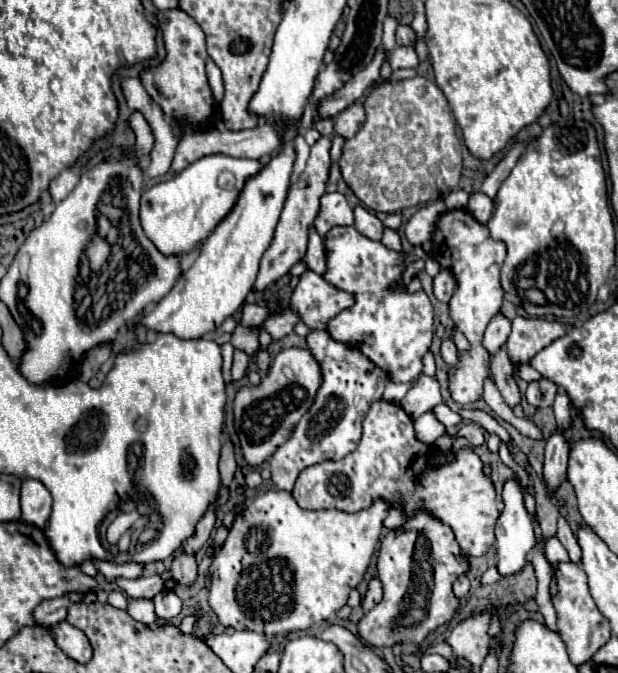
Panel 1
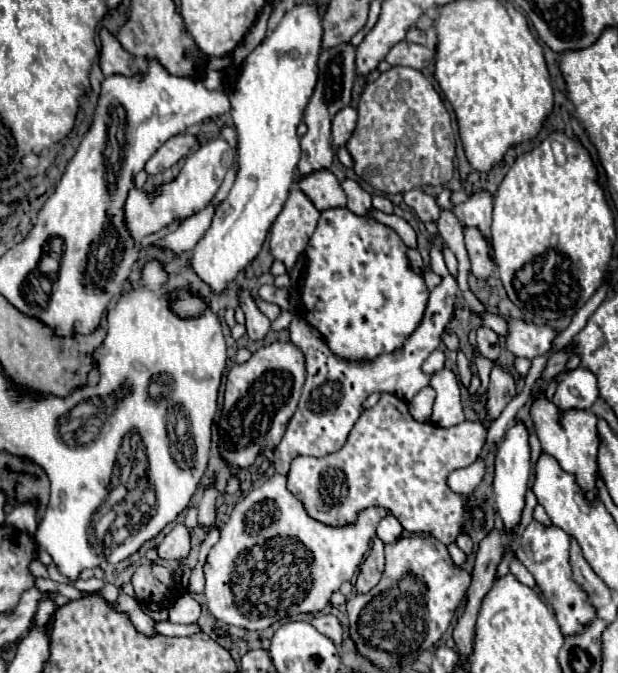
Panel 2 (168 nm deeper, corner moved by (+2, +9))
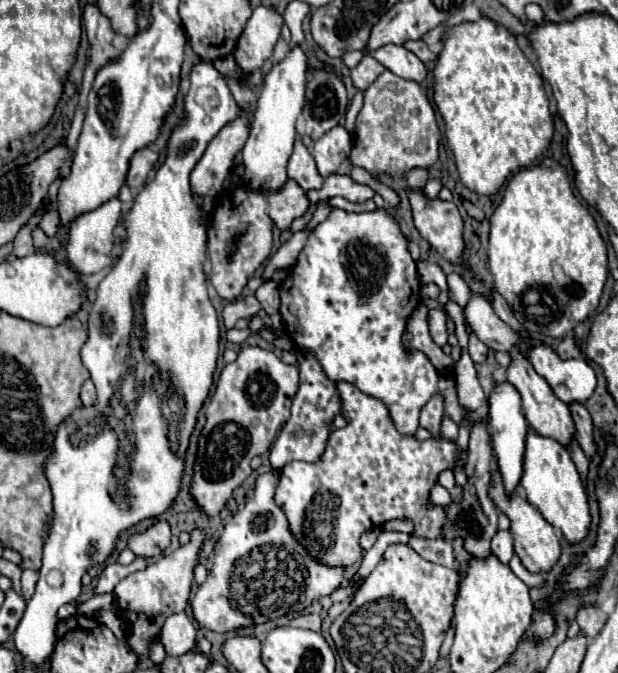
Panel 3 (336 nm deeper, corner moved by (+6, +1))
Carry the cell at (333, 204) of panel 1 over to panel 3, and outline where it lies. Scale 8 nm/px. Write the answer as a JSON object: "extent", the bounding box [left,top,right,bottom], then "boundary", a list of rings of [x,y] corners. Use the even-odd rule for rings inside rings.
{"extent":[287,139,325,191],"boundary":[[[299,139],[295,141],[295,149],[293,149],[293,155],[289,159],[287,173],[289,173],[289,179],[297,181],[297,185],[301,185],[303,191],[321,189],[323,181],[325,181],[317,173],[317,165],[315,165],[311,153],[305,149],[305,145]]]}

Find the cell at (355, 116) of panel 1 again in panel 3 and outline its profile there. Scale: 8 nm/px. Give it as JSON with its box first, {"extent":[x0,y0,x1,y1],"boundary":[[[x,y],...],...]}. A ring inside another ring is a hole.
{"extent":[313,125,353,177],"boundary":[[[341,125],[333,127],[319,141],[315,141],[313,159],[317,163],[319,173],[323,177],[335,173],[339,169],[339,165],[349,157],[351,145],[353,145],[351,133]]]}

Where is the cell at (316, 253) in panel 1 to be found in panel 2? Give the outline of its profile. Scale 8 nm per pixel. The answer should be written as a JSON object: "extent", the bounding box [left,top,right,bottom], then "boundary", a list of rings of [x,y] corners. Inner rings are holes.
{"extent":[271,187,321,273],"boundary":[[[293,187],[289,193],[289,199],[285,201],[283,211],[277,215],[277,219],[273,221],[273,227],[271,227],[271,255],[287,267],[287,273],[293,271],[297,257],[305,251],[305,245],[307,245],[309,237],[313,235],[313,229],[317,227],[319,215],[321,213],[315,209],[311,199],[305,193],[301,193],[301,189]]]}

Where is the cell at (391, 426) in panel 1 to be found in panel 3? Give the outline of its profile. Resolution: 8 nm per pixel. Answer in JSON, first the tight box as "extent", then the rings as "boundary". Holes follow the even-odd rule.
{"extent":[275,383,467,565],"boundary":[[[337,383],[341,393],[341,413],[347,419],[347,427],[335,429],[329,437],[325,455],[317,463],[291,461],[279,471],[279,487],[275,493],[275,503],[285,511],[289,519],[291,533],[307,547],[307,551],[325,565],[353,565],[359,557],[359,537],[373,529],[381,527],[389,519],[411,519],[413,521],[413,537],[423,539],[441,539],[441,529],[445,525],[445,507],[429,503],[429,491],[437,485],[439,473],[445,469],[465,467],[467,451],[461,451],[455,441],[445,437],[431,437],[427,441],[419,441],[413,435],[401,435],[391,417],[387,405],[377,399],[361,393],[351,383]]]}

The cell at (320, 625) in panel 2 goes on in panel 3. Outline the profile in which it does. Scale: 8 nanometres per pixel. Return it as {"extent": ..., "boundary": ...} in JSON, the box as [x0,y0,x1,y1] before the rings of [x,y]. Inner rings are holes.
{"extent":[289,615,321,633],"boundary":[[[301,615],[301,617],[295,617],[289,625],[291,627],[303,627],[303,629],[309,629],[309,631],[315,631],[315,633],[321,633],[321,617],[319,615]]]}

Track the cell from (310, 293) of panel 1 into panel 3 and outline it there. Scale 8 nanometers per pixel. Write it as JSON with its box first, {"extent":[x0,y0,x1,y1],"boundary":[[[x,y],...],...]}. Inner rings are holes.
{"extent":[223,295,261,330],"boundary":[[[247,295],[243,299],[237,299],[233,303],[227,303],[223,309],[223,323],[227,330],[233,329],[233,325],[239,319],[249,319],[261,311],[261,303],[257,301],[255,295]]]}

